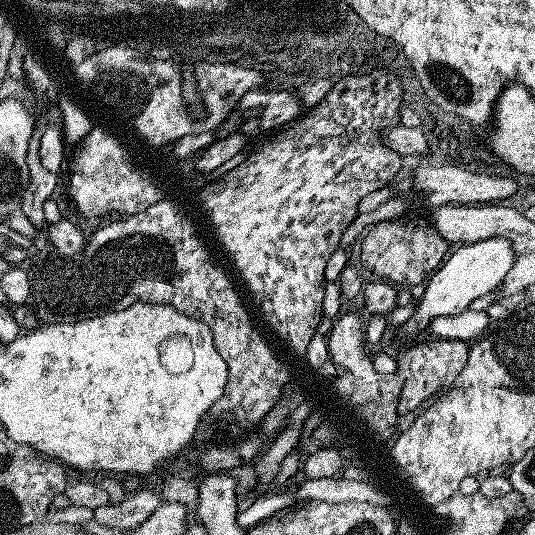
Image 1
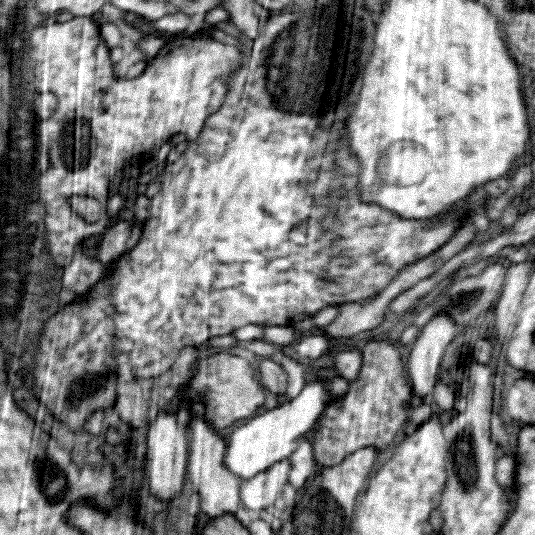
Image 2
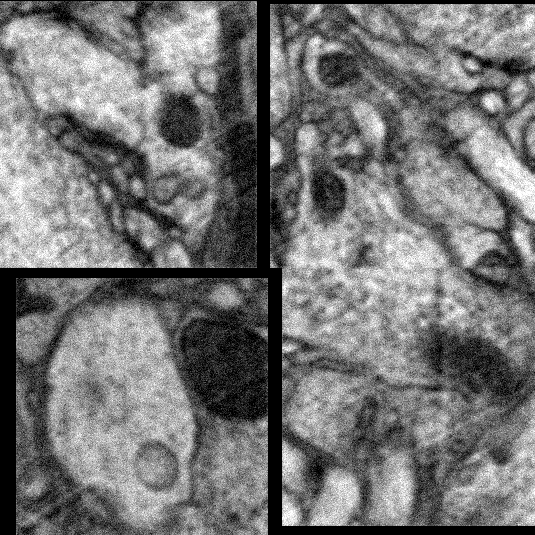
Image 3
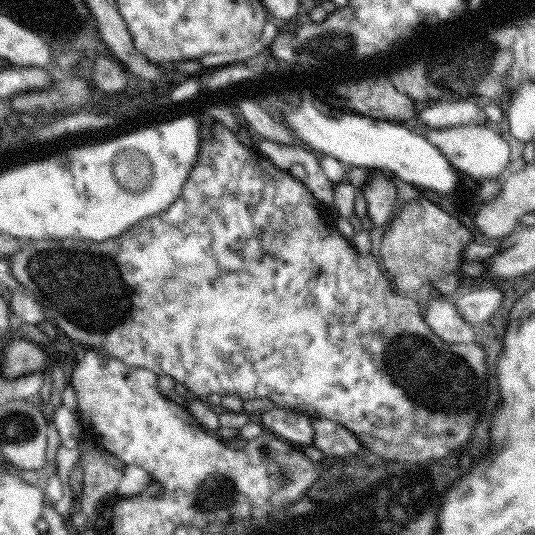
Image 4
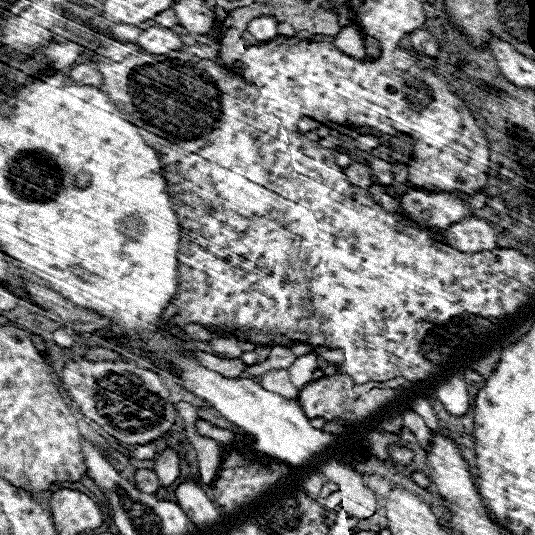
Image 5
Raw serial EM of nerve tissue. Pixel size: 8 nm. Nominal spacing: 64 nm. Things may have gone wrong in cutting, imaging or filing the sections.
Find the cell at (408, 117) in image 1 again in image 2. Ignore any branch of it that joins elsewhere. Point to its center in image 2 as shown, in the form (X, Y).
(95, 425)

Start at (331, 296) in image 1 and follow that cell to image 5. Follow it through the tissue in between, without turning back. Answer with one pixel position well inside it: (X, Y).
(300, 374)

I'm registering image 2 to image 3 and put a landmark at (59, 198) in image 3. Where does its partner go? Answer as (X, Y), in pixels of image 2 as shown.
(183, 204)

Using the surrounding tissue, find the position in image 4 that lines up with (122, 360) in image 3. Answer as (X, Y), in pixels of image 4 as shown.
(19, 178)

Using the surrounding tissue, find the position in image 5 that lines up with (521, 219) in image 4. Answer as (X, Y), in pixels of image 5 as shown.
(416, 476)

